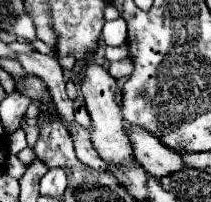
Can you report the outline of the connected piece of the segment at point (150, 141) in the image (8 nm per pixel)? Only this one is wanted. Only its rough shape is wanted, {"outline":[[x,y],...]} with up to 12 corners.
{"outline":[[138,127],[128,135],[150,177],[186,169],[180,155]]}

